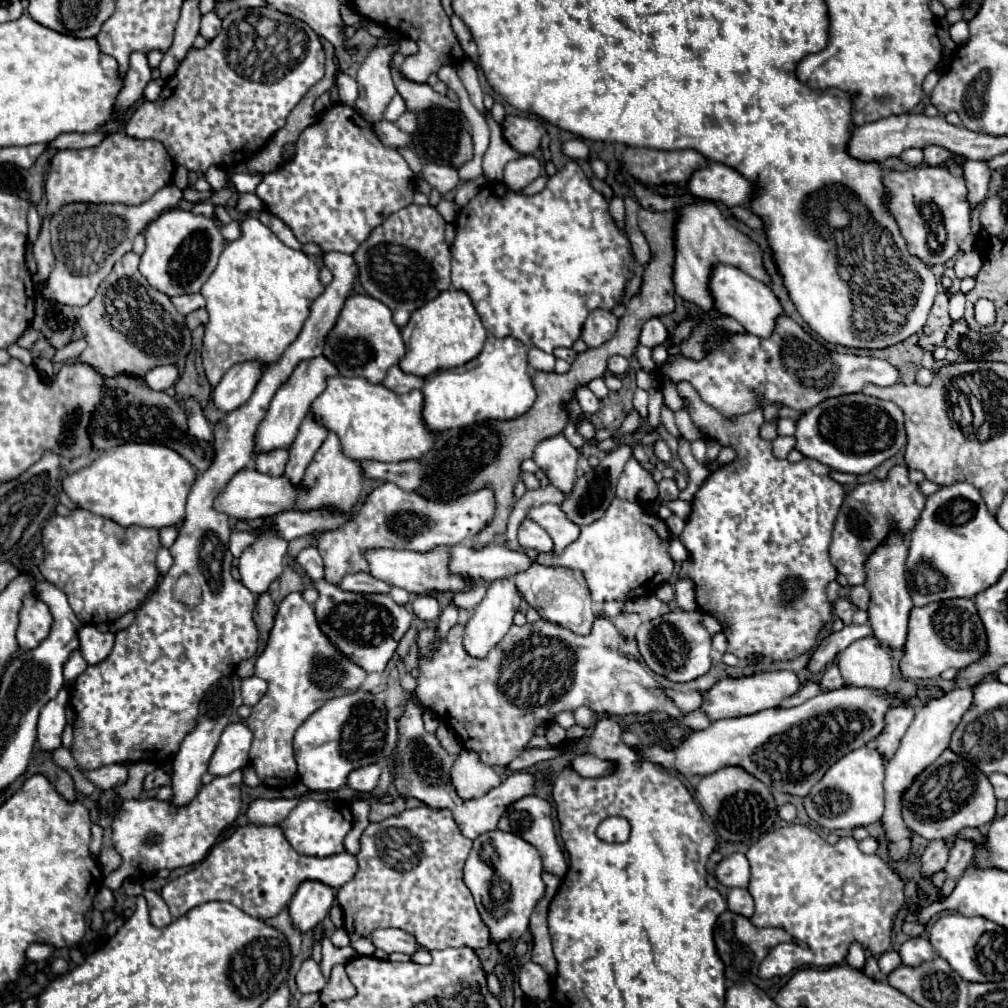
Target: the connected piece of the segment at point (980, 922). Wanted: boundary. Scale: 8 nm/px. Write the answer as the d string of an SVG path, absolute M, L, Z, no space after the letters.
M948 914L930 928L930 944L936 950L936 954L944 958L952 966L952 970L960 974L966 982L988 982L988 976L984 976L976 964L976 944L978 938L986 932L994 932L994 922L980 916L966 918L960 914Z

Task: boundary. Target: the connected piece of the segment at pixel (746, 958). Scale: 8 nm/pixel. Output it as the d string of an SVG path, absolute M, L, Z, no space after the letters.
M726 910L718 922L716 922L716 930L714 930L714 940L716 940L716 948L720 958L724 960L726 966L726 978L732 982L744 982L744 980L752 980L752 976L758 974L758 966L760 962L766 958L766 954L782 944L782 942L796 942L786 930L782 928L758 928L754 926L748 918Z

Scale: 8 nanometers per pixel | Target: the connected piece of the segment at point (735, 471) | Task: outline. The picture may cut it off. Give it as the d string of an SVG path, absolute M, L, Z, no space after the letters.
M678 382L678 394L682 396L682 400L688 402L688 414L692 418L692 422L698 426L698 430L702 432L702 436L706 440L716 440L720 442L722 446L728 446L736 452L736 458L724 466L718 466L704 482L702 486L698 488L698 492L694 494L694 500L692 500L692 512L686 520L686 526L684 526L684 532L680 534L680 540L682 544L686 546L688 550L688 560L682 562L680 566L680 572L678 576L680 578L688 578L692 580L694 584L694 590L696 590L696 604L698 608L704 612L704 614L710 614L714 616L722 628L724 628L724 634L728 638L728 652L734 654L736 658L740 658L742 662L746 664L760 664L764 658L770 658L772 662L780 662L780 660L794 660L806 652L810 652L816 644L816 638L818 638L818 632L832 620L832 604L828 602L826 598L826 586L838 576L836 568L832 566L830 562L830 556L828 556L828 548L830 548L830 536L832 536L832 528L834 528L834 520L836 520L836 514L844 502L844 488L842 484L838 484L836 480L830 478L830 468L818 460L812 460L812 458L804 458L802 462L790 462L790 460L784 460L784 458L776 458L774 452L772 452L772 442L768 440L762 440L760 438L760 428L764 424L764 416L762 416L762 408L756 406L750 414L746 416L740 416L736 418L736 422L726 422L718 410L710 408L706 402L702 402L702 398L698 396L698 392L692 388L690 382Z

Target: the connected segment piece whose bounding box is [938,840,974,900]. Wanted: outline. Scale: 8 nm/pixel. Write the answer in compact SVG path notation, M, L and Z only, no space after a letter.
M956 840L954 848L950 850L948 864L946 864L946 868L944 868L946 880L944 880L944 884L938 888L938 890L940 890L940 892L938 892L938 900L946 900L946 898L952 894L956 882L960 880L962 872L968 868L968 864L972 862L972 858L974 858L974 844L972 844L970 840Z

